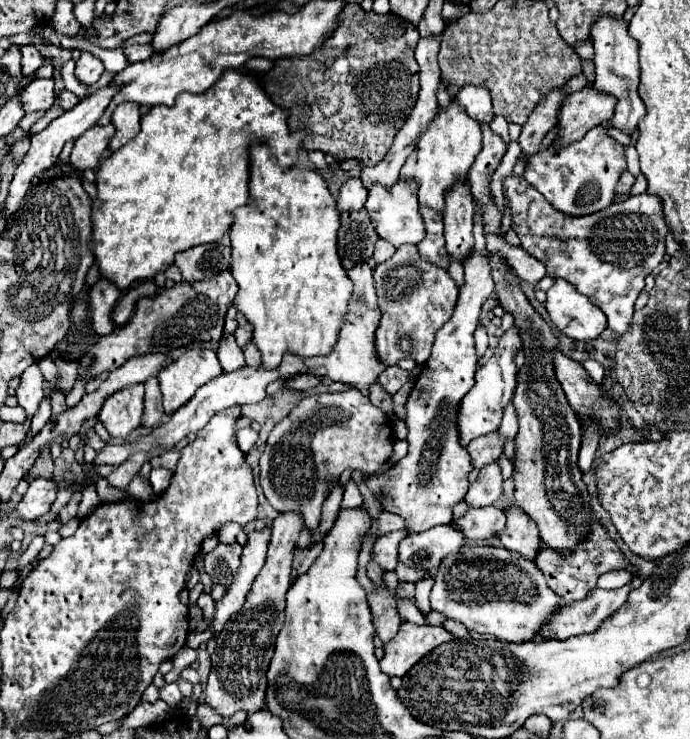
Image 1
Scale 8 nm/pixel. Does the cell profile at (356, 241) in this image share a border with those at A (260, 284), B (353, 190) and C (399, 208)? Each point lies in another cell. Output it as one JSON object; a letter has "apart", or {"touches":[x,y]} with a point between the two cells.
{"A":{"touches":[337,246]},"B":{"touches":[351,211]},"C":{"touches":[372,222]}}

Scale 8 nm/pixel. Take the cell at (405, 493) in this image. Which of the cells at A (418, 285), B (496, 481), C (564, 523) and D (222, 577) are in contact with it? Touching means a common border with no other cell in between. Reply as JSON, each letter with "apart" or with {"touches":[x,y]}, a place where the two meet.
{"A":{"touches":[454,305]},"B":{"touches":[466,491]},"C":{"touches":[491,274]},"D":"apart"}

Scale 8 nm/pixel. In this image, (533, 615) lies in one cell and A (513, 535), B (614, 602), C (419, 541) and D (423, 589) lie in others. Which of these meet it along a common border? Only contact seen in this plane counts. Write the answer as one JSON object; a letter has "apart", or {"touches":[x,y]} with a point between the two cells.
{"A":{"touches":[515,552]},"B":{"touches":[554,615]},"C":{"touches":[450,555]},"D":{"touches":[430,592]}}

